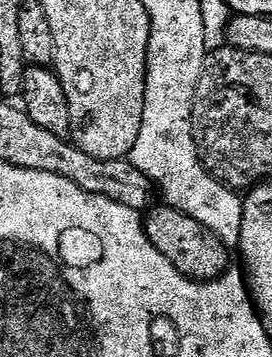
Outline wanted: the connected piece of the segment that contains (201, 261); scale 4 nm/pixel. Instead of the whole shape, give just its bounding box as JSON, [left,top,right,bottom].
[145,205,229,283]

